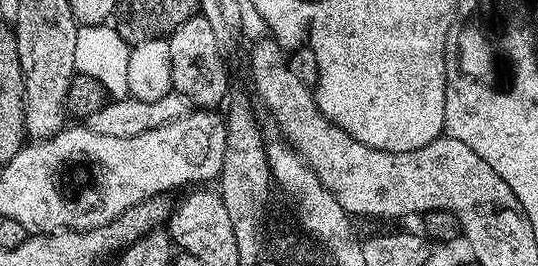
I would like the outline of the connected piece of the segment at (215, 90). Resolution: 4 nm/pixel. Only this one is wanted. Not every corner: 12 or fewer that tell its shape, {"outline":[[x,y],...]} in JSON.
{"outline":[[203,16],[170,34],[172,88],[216,110],[231,82]]}

